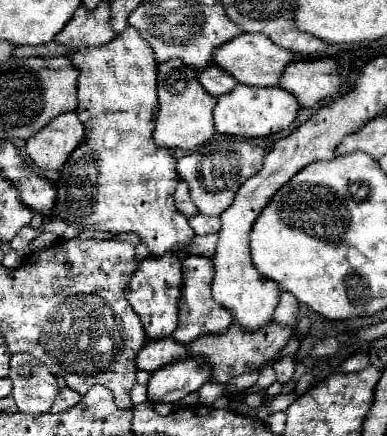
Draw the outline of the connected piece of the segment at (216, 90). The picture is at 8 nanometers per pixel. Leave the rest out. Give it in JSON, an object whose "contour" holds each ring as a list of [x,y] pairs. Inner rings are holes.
{"contour":[[[210,65],[210,67],[206,67],[206,69],[200,69],[200,71],[198,71],[198,81],[200,81],[200,85],[202,85],[210,95],[214,95],[214,97],[224,95],[224,93],[232,91],[232,89],[238,85],[236,79],[234,79],[234,83],[232,83],[232,77],[226,75],[226,73],[224,73],[222,69],[218,69],[216,65]]]}

